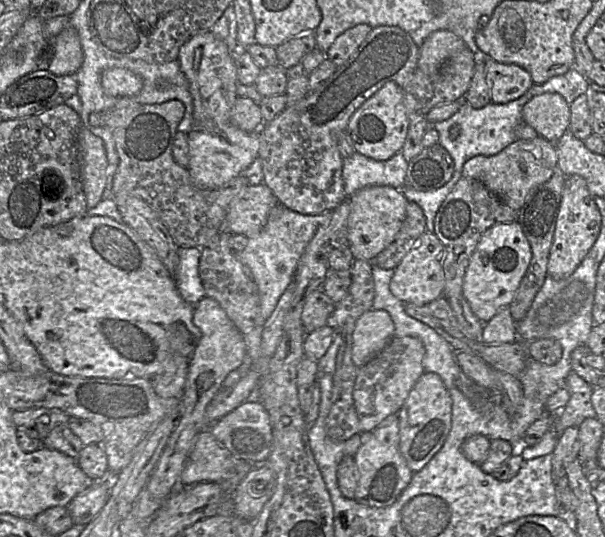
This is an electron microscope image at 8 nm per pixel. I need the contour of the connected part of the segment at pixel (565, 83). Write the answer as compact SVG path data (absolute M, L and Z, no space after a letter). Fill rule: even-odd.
M573 67L565 74L554 76L542 84L533 84L524 95L509 103L523 107L534 95L551 92L562 95L570 104L578 96L589 93L589 83L587 77L580 70Z

